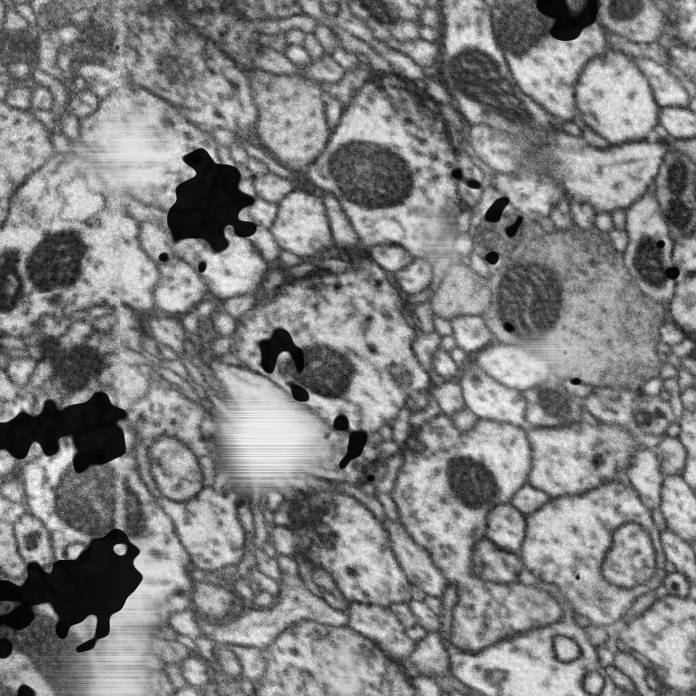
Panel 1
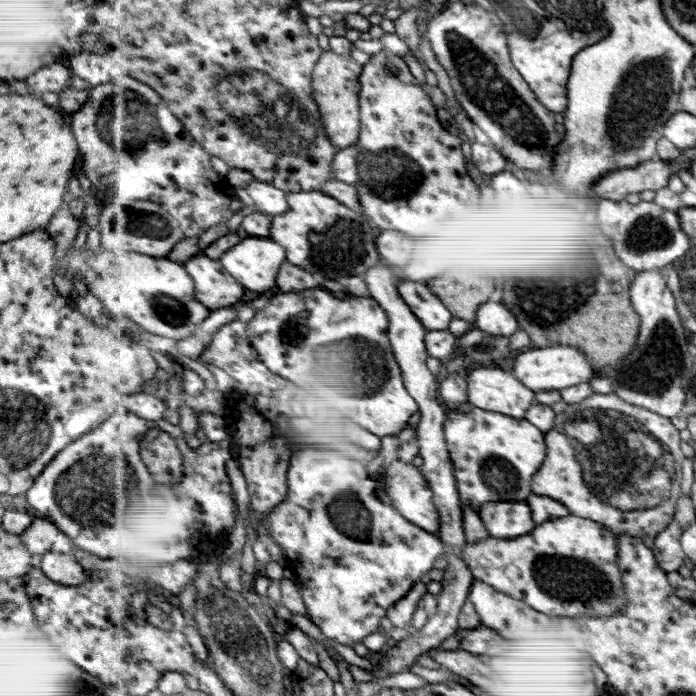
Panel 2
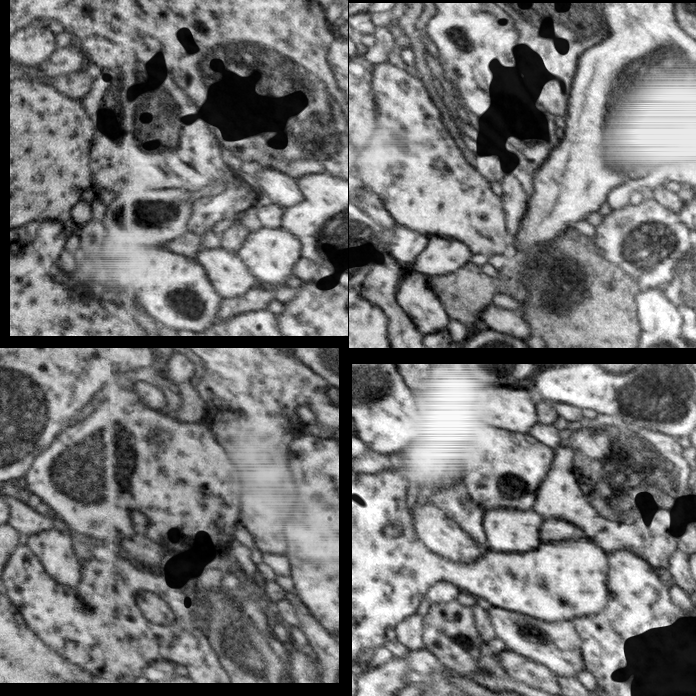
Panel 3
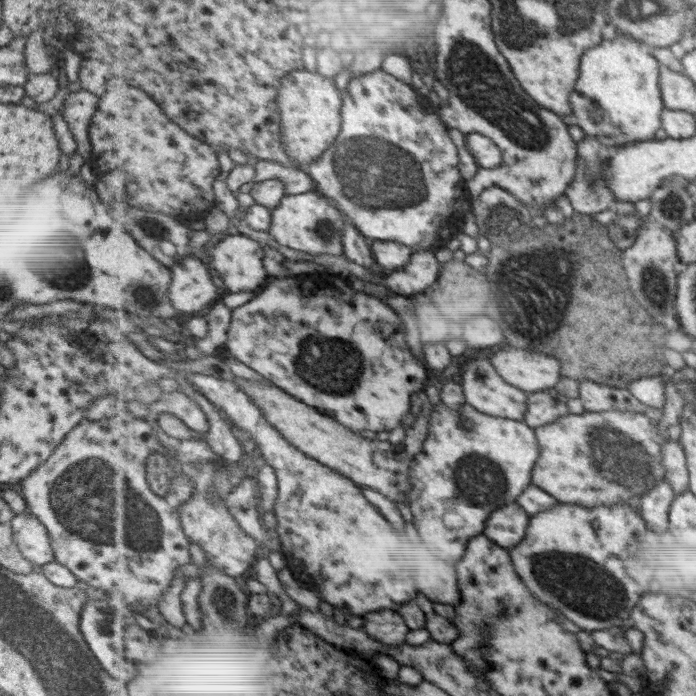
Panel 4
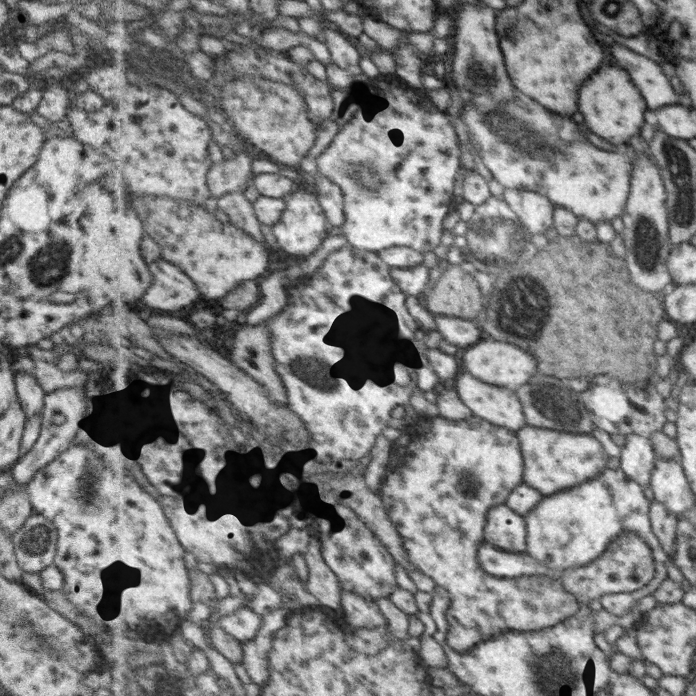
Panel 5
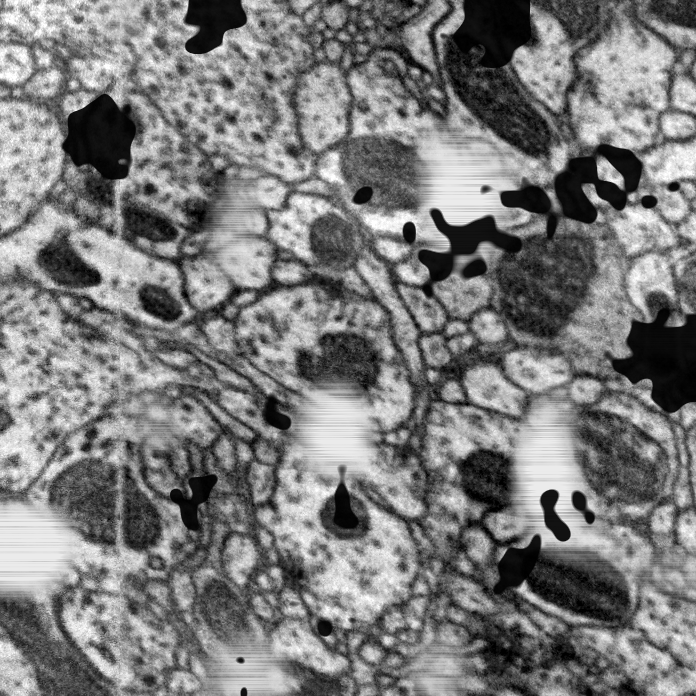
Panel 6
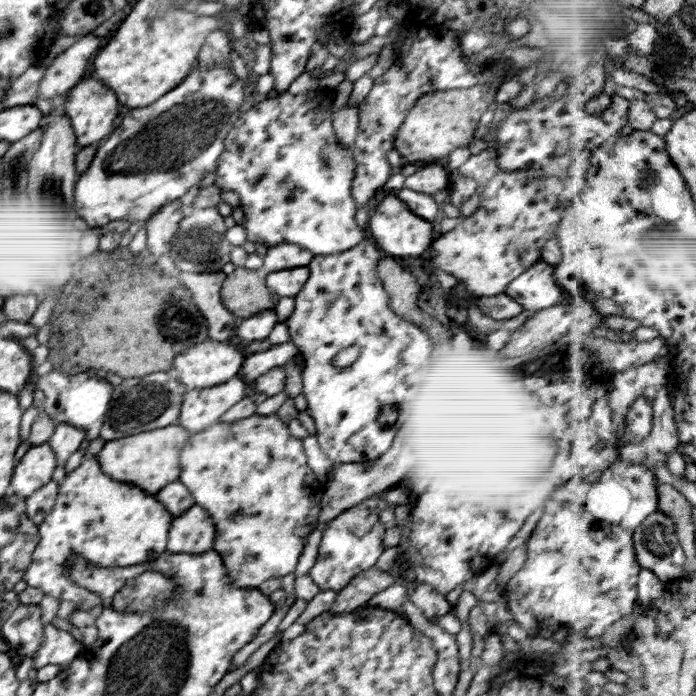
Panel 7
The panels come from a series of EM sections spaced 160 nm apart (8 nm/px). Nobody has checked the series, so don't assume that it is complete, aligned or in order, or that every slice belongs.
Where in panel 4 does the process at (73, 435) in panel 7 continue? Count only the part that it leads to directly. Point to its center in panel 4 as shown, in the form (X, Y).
(655, 507)

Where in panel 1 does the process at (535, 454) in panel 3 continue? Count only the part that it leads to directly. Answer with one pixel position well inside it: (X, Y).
(451, 480)

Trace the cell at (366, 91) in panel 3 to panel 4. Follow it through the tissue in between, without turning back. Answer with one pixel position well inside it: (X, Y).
(311, 106)

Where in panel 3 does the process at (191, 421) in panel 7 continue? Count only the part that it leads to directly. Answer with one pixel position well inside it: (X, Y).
(507, 409)

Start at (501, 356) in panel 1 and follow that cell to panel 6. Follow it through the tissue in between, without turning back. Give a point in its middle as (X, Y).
(538, 371)

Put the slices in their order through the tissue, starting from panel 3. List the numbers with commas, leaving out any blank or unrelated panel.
3, 2, 6, 4, 1, 5, 7

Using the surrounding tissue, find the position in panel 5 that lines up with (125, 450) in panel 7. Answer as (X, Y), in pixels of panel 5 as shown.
(570, 450)

